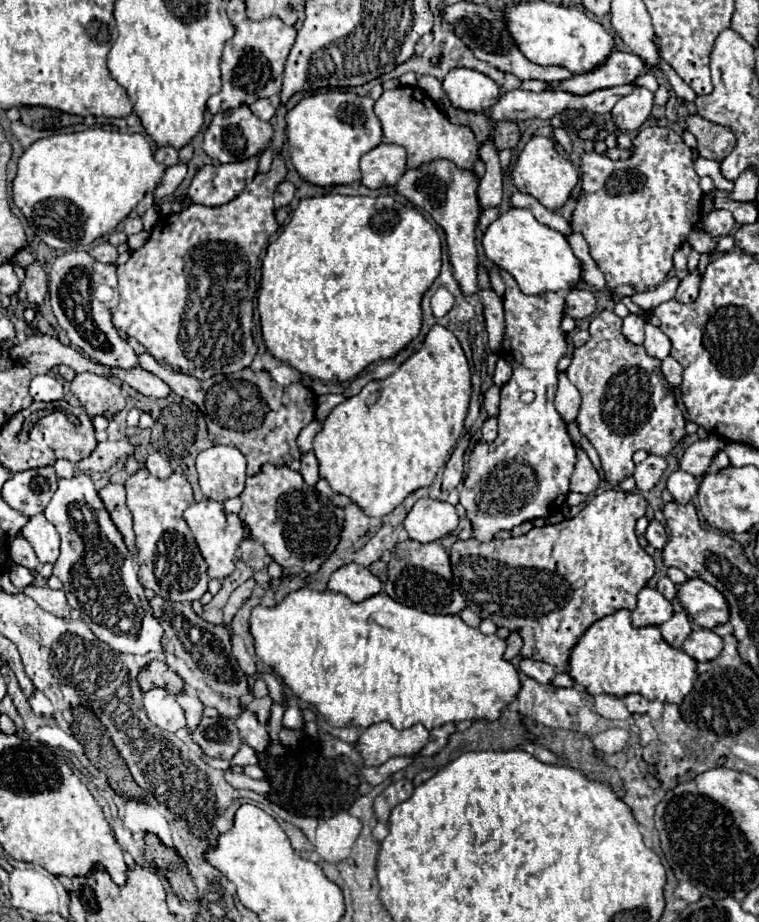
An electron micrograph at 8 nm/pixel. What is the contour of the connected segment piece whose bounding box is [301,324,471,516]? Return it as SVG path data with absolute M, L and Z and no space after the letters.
M435 324L425 336L421 350L401 364L395 374L379 382L369 382L357 396L351 396L333 408L323 422L323 430L313 440L315 454L303 454L301 476L309 486L315 486L321 474L333 492L349 496L367 516L385 516L393 512L411 492L429 486L437 470L447 464L453 446L461 436L470 398L471 372L463 348L445 326Z

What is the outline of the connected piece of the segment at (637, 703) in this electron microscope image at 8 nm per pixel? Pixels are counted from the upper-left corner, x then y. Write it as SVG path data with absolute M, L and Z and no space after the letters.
M627 694L627 696L623 696L621 700L625 702L625 706L627 706L627 710L629 710L631 714L645 714L645 712L647 712L649 702L647 702L643 696L639 696L639 694Z

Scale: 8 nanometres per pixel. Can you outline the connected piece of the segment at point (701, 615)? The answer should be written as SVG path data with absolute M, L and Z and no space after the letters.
M689 578L679 586L679 600L687 614L703 628L729 622L729 604L725 596L701 578Z

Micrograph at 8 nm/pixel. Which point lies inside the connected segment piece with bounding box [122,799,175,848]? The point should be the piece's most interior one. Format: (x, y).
(140, 817)

